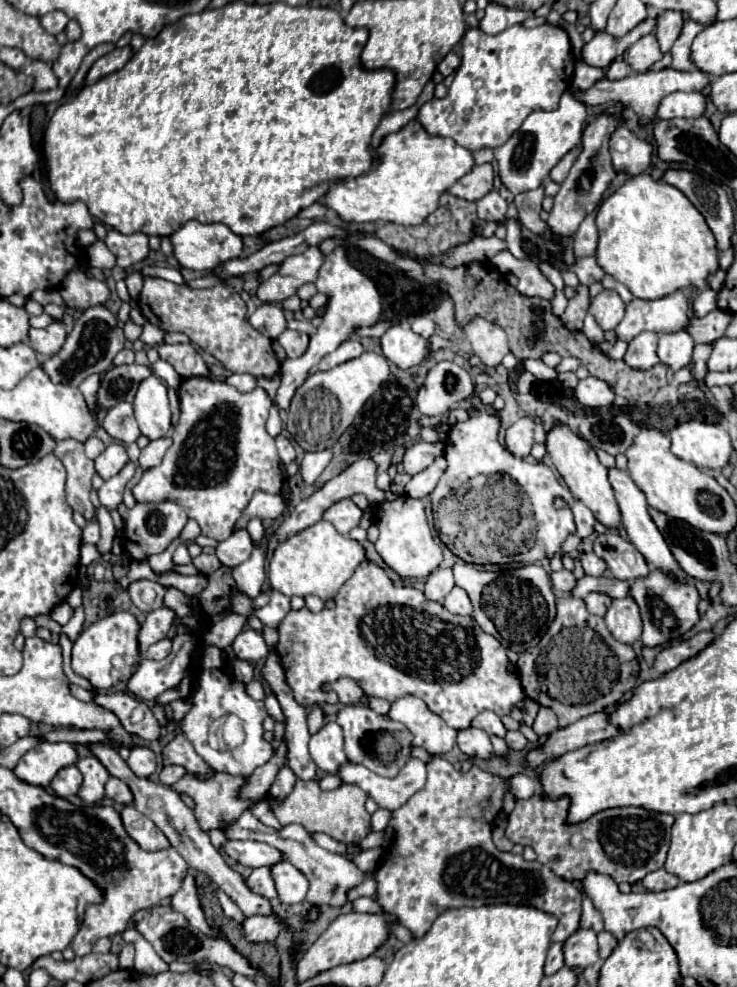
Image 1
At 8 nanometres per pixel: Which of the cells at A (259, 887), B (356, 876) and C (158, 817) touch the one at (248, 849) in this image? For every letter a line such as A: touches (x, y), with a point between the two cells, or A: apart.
A: touches (261, 866)
B: touches (259, 841)
C: touches (223, 853)

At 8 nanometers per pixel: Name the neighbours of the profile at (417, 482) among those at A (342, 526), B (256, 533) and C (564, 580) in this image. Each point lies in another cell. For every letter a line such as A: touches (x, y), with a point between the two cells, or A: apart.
A: apart
B: apart
C: apart

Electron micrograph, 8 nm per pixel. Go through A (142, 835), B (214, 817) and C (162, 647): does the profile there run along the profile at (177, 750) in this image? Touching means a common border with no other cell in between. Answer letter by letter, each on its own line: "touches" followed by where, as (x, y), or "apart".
A: apart
B: touches (199, 775)
C: apart

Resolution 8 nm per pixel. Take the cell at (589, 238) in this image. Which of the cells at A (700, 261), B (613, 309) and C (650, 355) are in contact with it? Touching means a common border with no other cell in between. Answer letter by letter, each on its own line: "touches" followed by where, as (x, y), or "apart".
A: touches (598, 232)
B: apart
C: apart

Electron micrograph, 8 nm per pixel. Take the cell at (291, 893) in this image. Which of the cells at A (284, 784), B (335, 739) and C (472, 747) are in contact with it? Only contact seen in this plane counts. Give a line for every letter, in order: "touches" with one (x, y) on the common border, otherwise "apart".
A: apart
B: apart
C: apart

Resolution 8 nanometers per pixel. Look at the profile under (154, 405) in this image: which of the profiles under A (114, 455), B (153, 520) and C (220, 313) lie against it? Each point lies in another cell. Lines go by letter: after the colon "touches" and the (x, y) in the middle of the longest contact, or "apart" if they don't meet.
A: apart
B: apart
C: apart

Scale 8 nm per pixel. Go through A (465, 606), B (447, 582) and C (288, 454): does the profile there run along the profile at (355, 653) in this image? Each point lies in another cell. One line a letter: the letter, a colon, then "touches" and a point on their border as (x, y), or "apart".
A: touches (455, 613)
B: touches (425, 595)
C: apart

